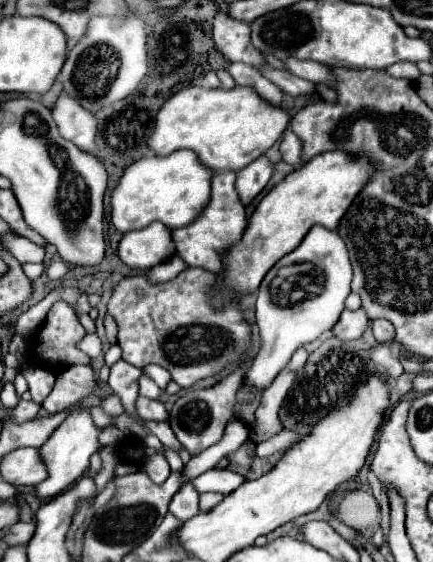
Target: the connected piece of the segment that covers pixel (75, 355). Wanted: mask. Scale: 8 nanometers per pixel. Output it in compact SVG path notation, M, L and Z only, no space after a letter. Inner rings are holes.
M56 303L40 327L36 337L30 341L30 355L40 359L44 365L88 365L90 357L76 349L76 341L84 337L84 327L78 315L66 303Z

